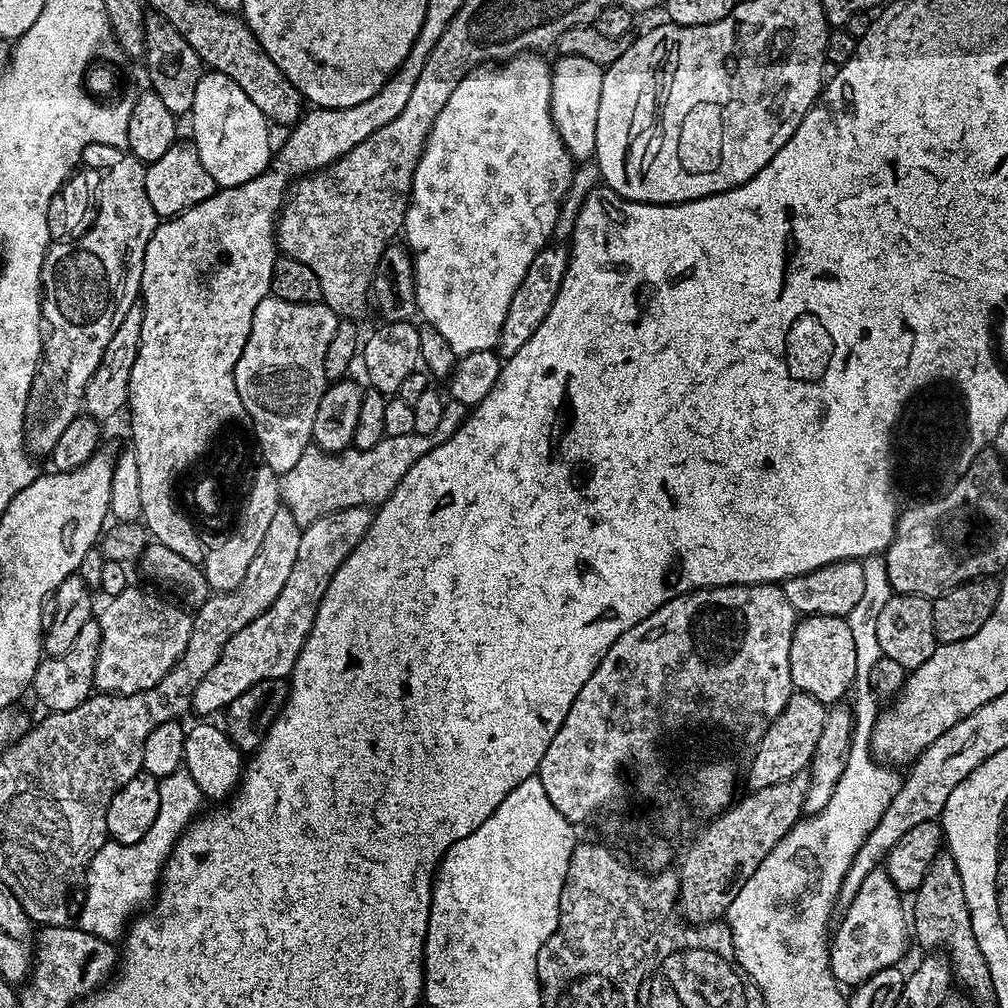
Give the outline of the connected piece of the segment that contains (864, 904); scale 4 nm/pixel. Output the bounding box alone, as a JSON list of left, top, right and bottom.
[830,867,910,986]

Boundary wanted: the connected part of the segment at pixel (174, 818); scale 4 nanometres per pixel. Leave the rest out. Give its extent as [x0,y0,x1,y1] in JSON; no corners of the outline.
[78,766,206,942]

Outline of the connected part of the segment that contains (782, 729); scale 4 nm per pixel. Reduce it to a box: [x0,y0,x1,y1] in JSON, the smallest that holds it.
[748,691,826,789]

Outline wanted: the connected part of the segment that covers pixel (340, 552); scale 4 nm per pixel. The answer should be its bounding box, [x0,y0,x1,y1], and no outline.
[191,506,373,717]

